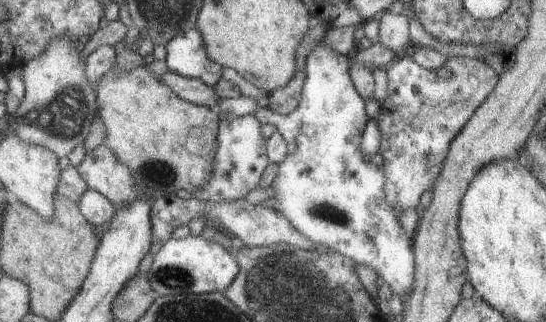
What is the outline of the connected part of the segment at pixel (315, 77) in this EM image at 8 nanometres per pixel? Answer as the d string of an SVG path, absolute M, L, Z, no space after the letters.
M317 43L317 47L307 55L305 63L305 83L303 84L299 107L289 115L271 115L269 109L261 109L259 115L257 115L263 123L273 123L270 125L274 125L279 133L281 133L283 139L287 141L287 147L289 149L287 159L283 161L282 164L279 164L277 176L272 182L275 195L273 195L271 203L275 209L295 227L295 230L299 231L299 233L303 233L309 241L313 241L313 243L317 243L317 245L329 245L332 250L343 254L345 257L349 257L349 259L352 259L355 263L361 263L361 265L371 267L371 269L389 285L392 293L399 295L399 299L401 300L407 299L407 297L411 295L411 291L413 291L413 281L415 281L414 241L407 237L407 233L405 233L405 229L403 229L403 225L399 219L400 217L397 217L395 209L387 203L385 189L383 189L383 187L385 187L385 173L383 173L383 169L375 166L371 163L370 158L363 156L363 153L361 153L361 136L363 135L363 131L365 131L365 126L370 120L370 117L367 116L364 99L359 95L359 92L353 85L353 80L350 76L350 58L340 53L337 47L333 47L329 45L329 43Z

